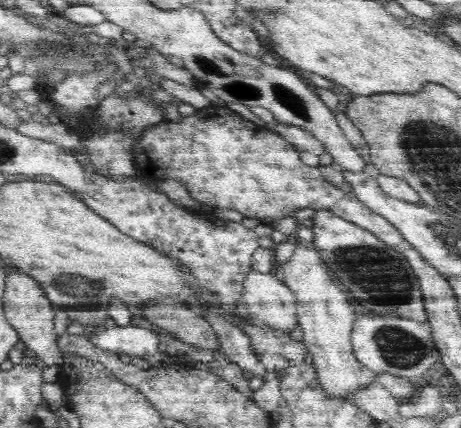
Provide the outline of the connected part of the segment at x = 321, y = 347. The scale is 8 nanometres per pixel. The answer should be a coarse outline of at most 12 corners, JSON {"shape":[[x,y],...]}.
{"shape":[[296,248],[280,270],[298,300],[302,342],[326,398],[376,380],[354,355],[357,315]]}

